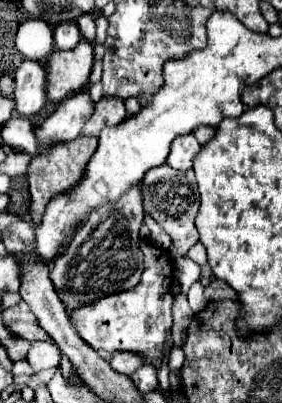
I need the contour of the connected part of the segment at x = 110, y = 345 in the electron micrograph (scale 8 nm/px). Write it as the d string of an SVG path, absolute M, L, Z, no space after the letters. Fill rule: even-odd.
M149 239L141 241L141 251L143 251L145 269L141 283L137 287L103 297L101 301L91 301L89 305L81 305L81 309L73 309L69 313L69 319L71 325L77 329L77 335L85 339L85 343L91 345L95 351L97 349L105 349L109 353L129 351L145 357L147 361L157 361L159 357L163 359L167 353L165 339L173 323L171 317L173 295L169 293L173 267L169 263L167 253L155 247Z

